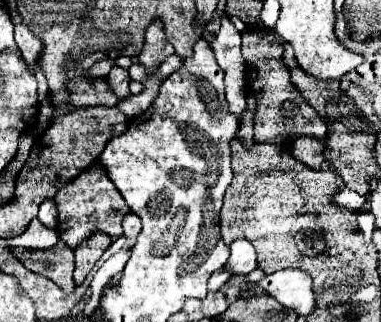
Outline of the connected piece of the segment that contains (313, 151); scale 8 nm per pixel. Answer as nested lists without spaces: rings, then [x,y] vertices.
[[[299,137],[291,145],[291,155],[311,169],[319,169],[319,167],[323,167],[323,161],[325,161],[323,149],[325,149],[323,141],[317,141],[311,137]]]

